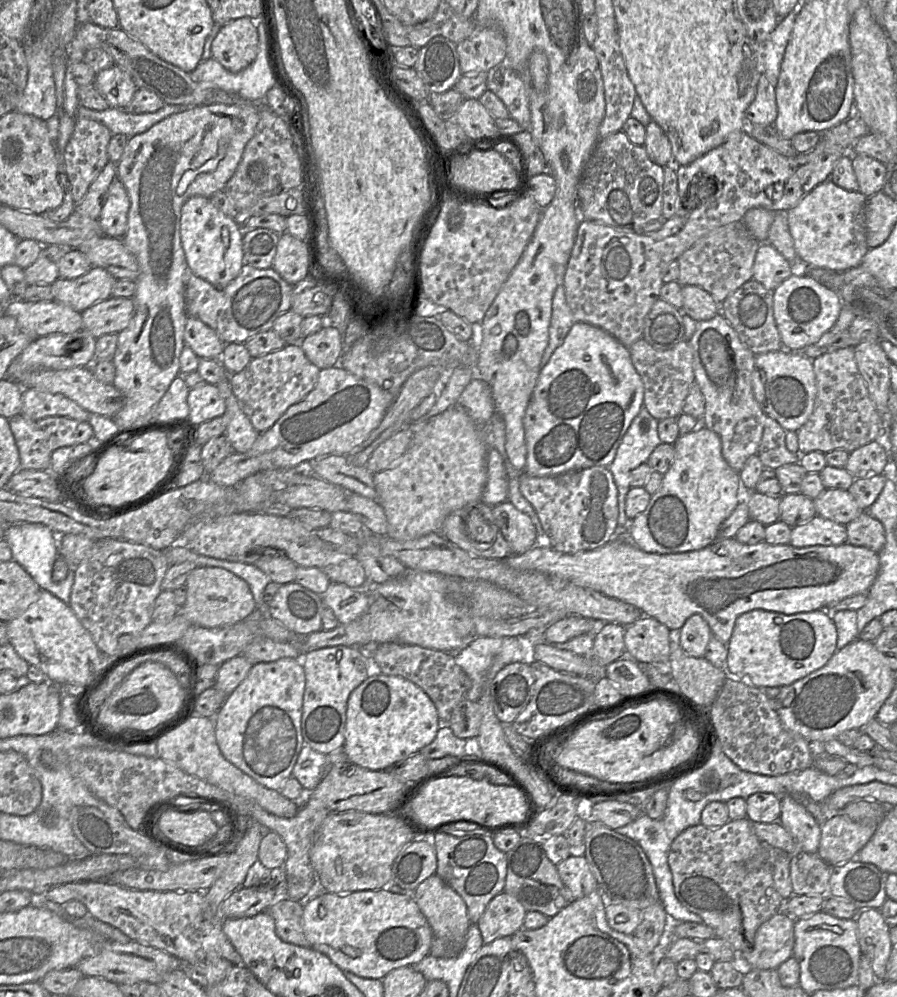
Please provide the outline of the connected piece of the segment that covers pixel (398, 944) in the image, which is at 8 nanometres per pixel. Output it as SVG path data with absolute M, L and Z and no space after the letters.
M361 890L348 892L344 894L336 894L330 892L324 892L303 905L303 928L305 935L310 943L310 947L328 956L333 963L335 963L343 971L349 971L357 976L363 978L380 979L382 980L386 974L393 969L412 966L420 962L424 957L430 954L431 944L434 938L433 931L417 905L412 894L394 894L387 890Z

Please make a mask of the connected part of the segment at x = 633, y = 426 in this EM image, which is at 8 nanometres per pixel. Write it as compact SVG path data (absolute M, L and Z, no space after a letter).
M642 406L626 431L609 469L618 490L618 531L627 530L631 521L625 511L626 496L631 489L632 471L646 463L653 450L661 443L658 420Z

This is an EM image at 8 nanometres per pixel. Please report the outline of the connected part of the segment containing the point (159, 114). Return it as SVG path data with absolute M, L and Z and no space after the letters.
M79 104L75 117L97 121L106 126L112 135L124 134L132 137L147 131L170 115L182 112L188 108L191 107L165 104L154 113L132 114L126 109L108 108L103 111L96 111Z

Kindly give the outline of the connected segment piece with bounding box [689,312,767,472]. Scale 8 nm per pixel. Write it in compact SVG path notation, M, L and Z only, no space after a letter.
M721 312L709 320L696 322L696 330L689 339L689 345L692 348L694 383L699 386L705 402L702 425L719 436L723 458L732 469L740 472L747 459L758 453L767 416L756 401L752 389L755 354L739 339Z

